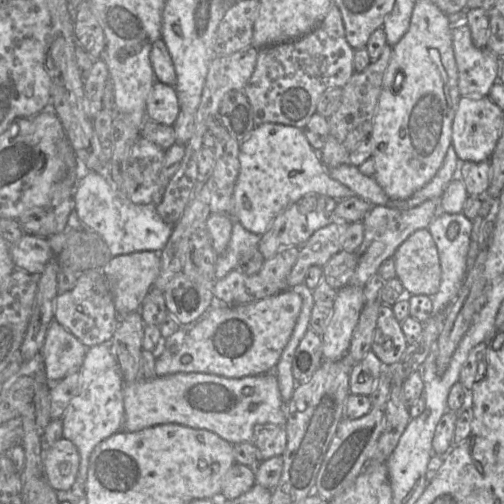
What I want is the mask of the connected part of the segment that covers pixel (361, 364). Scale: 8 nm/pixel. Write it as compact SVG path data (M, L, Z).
M369 351L365 357L355 363L350 371L350 393L369 396L383 372L384 366L378 357Z

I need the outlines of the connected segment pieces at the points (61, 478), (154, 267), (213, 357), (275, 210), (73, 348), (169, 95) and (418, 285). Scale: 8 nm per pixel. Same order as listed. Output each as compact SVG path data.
M61 438L41 451L44 477L53 489L67 491L73 486L80 466L77 447L69 440Z
M137 251L111 257L101 272L107 280L118 315L140 310L160 272L160 254Z
M292 289L244 305L225 305L213 297L206 312L193 324L185 325L181 346L164 349L156 358L156 376L193 372L242 378L274 372L301 307L302 298Z
M264 123L256 126L240 143L240 171L234 188L233 218L248 231L262 236L273 220L289 205L297 203L306 194L319 194L343 200L353 192L332 179L321 160L321 150L315 150L307 140L302 128L279 123Z
M52 321L41 351L49 380L60 380L79 372L87 347L57 321Z
M156 80L146 101L146 119L173 125L181 108L174 86Z
M419 229L411 234L398 247L393 259L396 277L405 289L405 296L433 296L439 291L439 255L428 229Z

